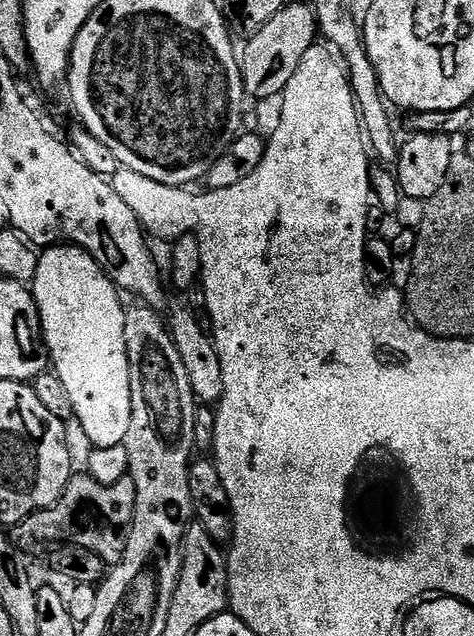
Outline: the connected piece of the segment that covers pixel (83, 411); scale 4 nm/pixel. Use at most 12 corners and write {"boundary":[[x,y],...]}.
{"boundary":[[49,247],[30,290],[93,448],[130,429],[118,290],[89,251]]}

